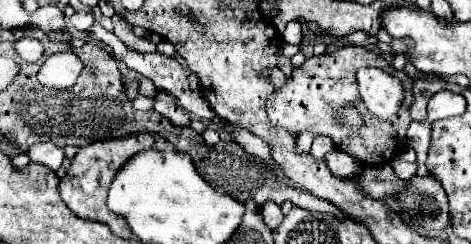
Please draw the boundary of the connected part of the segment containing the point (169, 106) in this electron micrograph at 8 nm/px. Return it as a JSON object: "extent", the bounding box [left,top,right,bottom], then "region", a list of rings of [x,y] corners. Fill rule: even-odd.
{"extent":[153,91,189,127],"region":[[[157,91],[153,109],[155,109],[157,113],[161,113],[163,117],[167,117],[167,119],[169,119],[171,123],[175,123],[175,125],[181,125],[181,127],[189,125],[189,115],[177,105],[175,97],[169,95],[169,93],[165,93],[165,91]]]}

